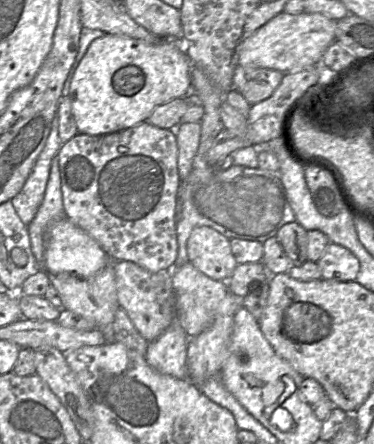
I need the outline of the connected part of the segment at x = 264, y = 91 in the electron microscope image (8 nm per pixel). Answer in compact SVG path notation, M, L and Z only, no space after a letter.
M237 65L232 89L238 91L250 105L255 105L272 95L283 76L284 73L272 69Z

